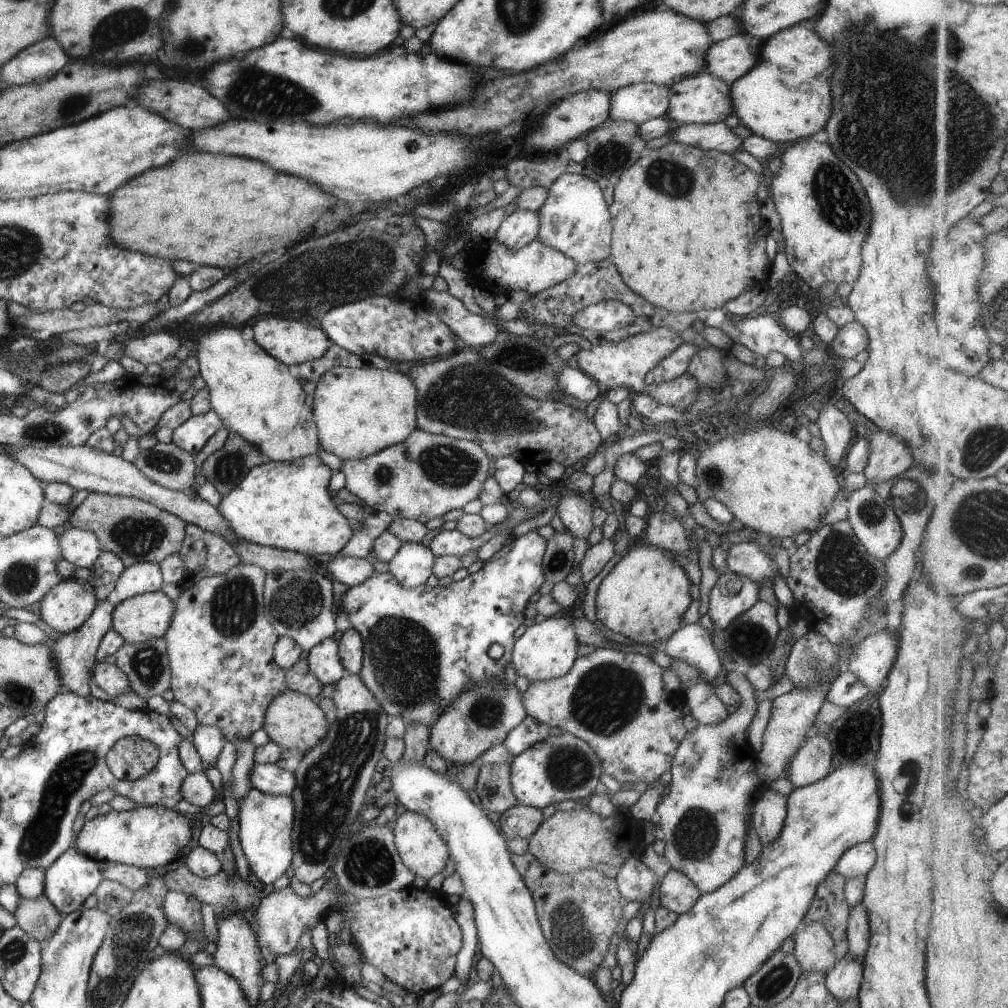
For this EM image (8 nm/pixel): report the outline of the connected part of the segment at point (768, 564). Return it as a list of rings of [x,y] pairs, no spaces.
[[[752,541],[733,544],[729,548],[727,564],[730,571],[746,575],[762,586],[764,578],[773,584],[773,578],[780,575],[779,568],[770,560],[766,551]]]

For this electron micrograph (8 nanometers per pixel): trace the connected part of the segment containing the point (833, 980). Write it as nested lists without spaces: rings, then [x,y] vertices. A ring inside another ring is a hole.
[[[847,953],[834,965],[834,968],[825,976],[826,988],[833,997],[858,997],[859,988],[863,979],[863,964]]]

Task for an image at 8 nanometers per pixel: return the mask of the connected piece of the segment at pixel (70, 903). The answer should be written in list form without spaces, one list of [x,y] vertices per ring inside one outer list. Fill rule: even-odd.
[[[70,847],[45,870],[43,894],[64,916],[80,909],[88,896],[94,894],[98,885],[105,879],[100,865],[101,861],[86,856],[76,847]]]

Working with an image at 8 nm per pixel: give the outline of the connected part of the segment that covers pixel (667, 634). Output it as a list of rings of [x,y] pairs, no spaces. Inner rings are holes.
[[[631,543],[623,557],[618,559],[616,564],[611,567],[611,572],[602,580],[597,591],[595,603],[597,619],[600,620],[606,628],[610,628],[610,630],[613,630],[614,632],[619,632],[620,634],[624,634],[624,636],[628,636],[630,640],[634,640],[637,644],[652,645],[662,641],[666,642],[665,640],[668,640],[680,628],[682,615],[686,612],[688,606],[690,606],[693,601],[690,590],[691,582],[688,575],[676,562],[674,562],[674,560],[672,560],[672,558],[670,558],[669,552],[671,551],[666,551],[668,554],[663,554],[663,552],[665,551],[661,548],[655,547],[654,545],[636,546]]]

